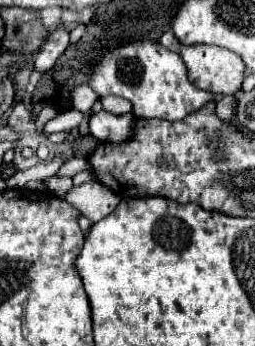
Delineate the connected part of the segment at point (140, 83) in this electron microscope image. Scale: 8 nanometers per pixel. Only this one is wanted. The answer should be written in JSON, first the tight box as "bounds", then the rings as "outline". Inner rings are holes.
{"bounds":[90,42,218,120],"outline":[[[132,42],[114,48],[100,56],[100,66],[92,70],[90,86],[100,96],[124,96],[132,102],[132,112],[136,114],[154,114],[154,118],[182,120],[184,116],[200,110],[208,102],[218,102],[218,94],[204,92],[190,84],[186,76],[186,66],[174,50],[166,50],[156,42]]]}

